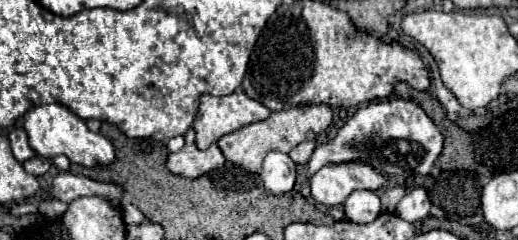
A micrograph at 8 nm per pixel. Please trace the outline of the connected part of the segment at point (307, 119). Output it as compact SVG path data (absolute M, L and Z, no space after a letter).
M303 105L303 107L295 107L295 109L275 111L263 121L245 125L245 127L229 133L229 135L223 135L223 139L219 139L217 145L223 151L225 159L229 159L231 163L243 167L245 171L259 173L261 165L263 165L263 159L269 151L277 149L277 151L289 153L301 141L315 139L321 131L325 131L329 127L331 119L333 119L333 111L331 111L329 105Z

